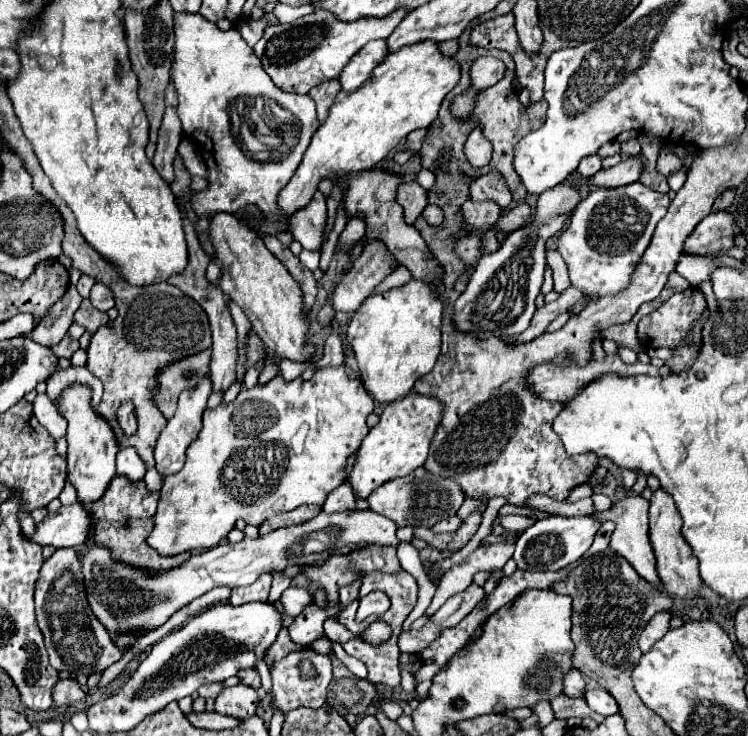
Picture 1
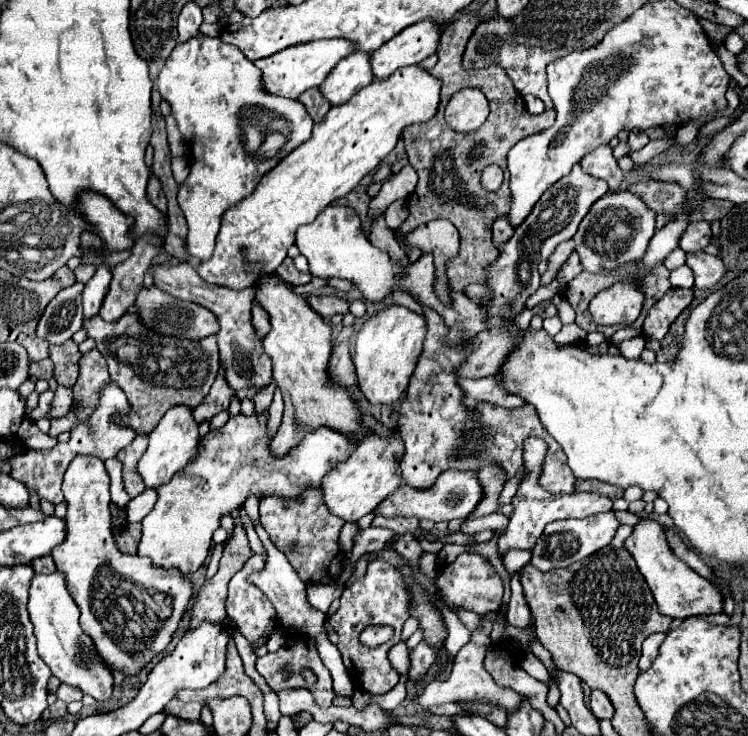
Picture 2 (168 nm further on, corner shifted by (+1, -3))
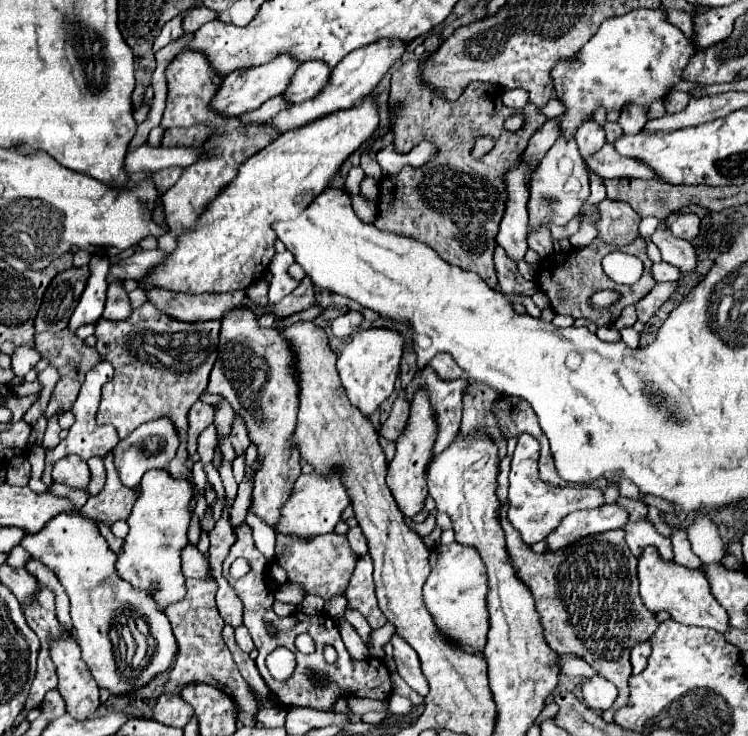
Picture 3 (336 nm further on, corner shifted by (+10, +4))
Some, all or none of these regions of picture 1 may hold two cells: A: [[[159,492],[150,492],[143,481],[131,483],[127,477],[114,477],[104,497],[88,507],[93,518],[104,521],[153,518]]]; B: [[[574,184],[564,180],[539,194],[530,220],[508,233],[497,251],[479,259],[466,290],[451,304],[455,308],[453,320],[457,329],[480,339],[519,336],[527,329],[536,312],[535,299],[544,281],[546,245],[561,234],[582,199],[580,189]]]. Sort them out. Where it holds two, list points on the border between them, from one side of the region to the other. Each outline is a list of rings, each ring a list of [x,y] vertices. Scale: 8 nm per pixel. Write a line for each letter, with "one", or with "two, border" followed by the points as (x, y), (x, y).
A: one
B: one

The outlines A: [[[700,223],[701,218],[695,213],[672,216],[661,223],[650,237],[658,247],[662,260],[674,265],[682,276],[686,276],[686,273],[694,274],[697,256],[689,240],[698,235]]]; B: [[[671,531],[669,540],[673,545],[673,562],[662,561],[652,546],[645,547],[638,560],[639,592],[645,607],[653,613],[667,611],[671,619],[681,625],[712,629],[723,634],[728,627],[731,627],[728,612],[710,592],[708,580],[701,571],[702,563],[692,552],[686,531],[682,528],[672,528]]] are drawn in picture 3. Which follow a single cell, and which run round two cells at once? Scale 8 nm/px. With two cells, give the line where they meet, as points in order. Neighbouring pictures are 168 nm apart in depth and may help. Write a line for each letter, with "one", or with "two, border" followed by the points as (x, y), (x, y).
A: two, border (666, 222), (669, 230), (675, 236), (688, 240)
B: two, border (673, 562), (675, 561), (683, 567), (700, 570)

